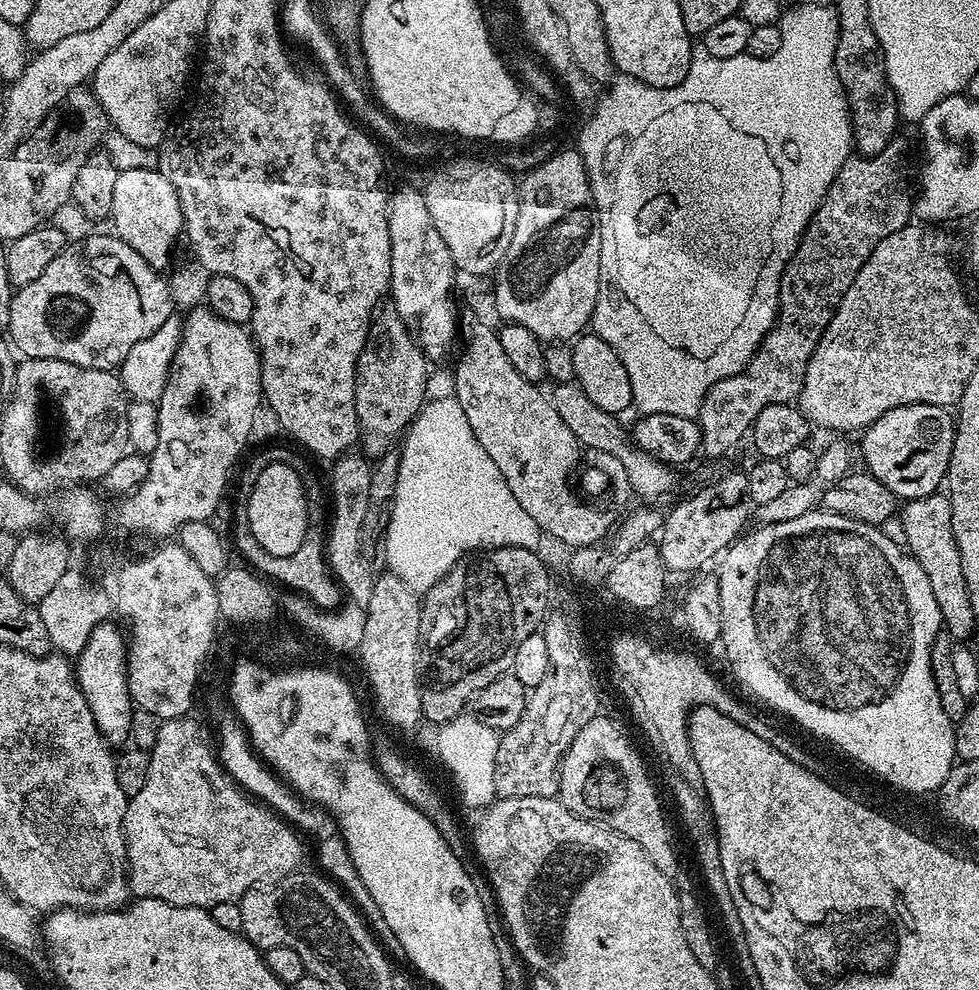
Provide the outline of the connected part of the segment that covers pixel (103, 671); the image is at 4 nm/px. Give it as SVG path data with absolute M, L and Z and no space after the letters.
M103 622L89 636L85 648L75 657L74 671L82 694L94 714L94 722L109 745L117 746L129 739L132 730L134 705L128 693L128 658L126 636L112 625Z

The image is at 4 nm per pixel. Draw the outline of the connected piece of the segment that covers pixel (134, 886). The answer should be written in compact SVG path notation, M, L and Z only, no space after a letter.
M180 716L177 720L165 720L158 730L158 742L150 750L152 765L150 774L146 778L146 786L138 790L138 794L131 797L128 802L128 810L124 819L124 840L128 843L128 862L130 869L130 888L137 897L150 900L161 900L167 904L173 904L179 908L202 908L211 910L214 905L231 900L239 901L251 888L257 886L272 886L277 882L293 875L297 871L296 863L300 860L301 837L276 812L269 810L264 804L253 799L248 792L241 789L225 771L217 749L208 745L200 724L188 716Z

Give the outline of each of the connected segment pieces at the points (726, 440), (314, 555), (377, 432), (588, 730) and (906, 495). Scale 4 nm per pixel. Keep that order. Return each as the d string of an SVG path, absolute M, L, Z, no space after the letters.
M893 138L881 152L872 156L863 154L850 158L838 170L830 190L812 215L812 220L804 230L796 252L788 261L784 276L780 280L780 311L772 329L765 334L760 349L752 357L752 361L737 376L720 380L706 394L704 404L700 408L698 423L700 425L700 447L703 455L724 456L740 439L747 437L752 431L752 424L771 404L787 404L799 397L804 387L804 375L808 369L808 361L822 343L824 332L832 320L844 291L856 280L862 266L874 254L878 242L882 238L890 238L890 234L907 228L914 220L914 205L918 199L914 187L914 168L912 172L912 144L908 140Z
M276 448L270 456L271 463L288 464L301 473L304 483L308 489L308 529L306 530L306 538L302 542L302 546L292 556L278 556L275 558L261 559L259 571L265 577L273 576L276 580L281 580L285 585L285 589L300 593L307 597L312 604L320 609L335 609L342 604L342 589L336 583L326 559L326 488L320 485L320 480L316 477L316 472L312 468L308 468L308 464L299 456L299 451L291 452L288 448Z
M395 311L383 312L373 319L368 340L356 364L356 417L360 423L359 443L362 445L363 455L368 458L385 456L397 447L398 441L407 433L408 425L420 413L429 395L427 392L430 361L420 349L413 329L405 324L404 319L396 315Z
M605 714L595 716L574 738L562 760L558 791L560 803L576 816L597 821L638 842L660 870L674 872L676 840L666 824L658 790L635 746Z
M907 404L898 408L891 408L882 414L867 428L863 429L864 460L867 471L872 473L878 482L882 482L892 493L903 501L921 500L924 496L937 495L936 488L945 483L948 474L948 463L952 461L952 447L956 442L956 428L954 416L943 404Z

